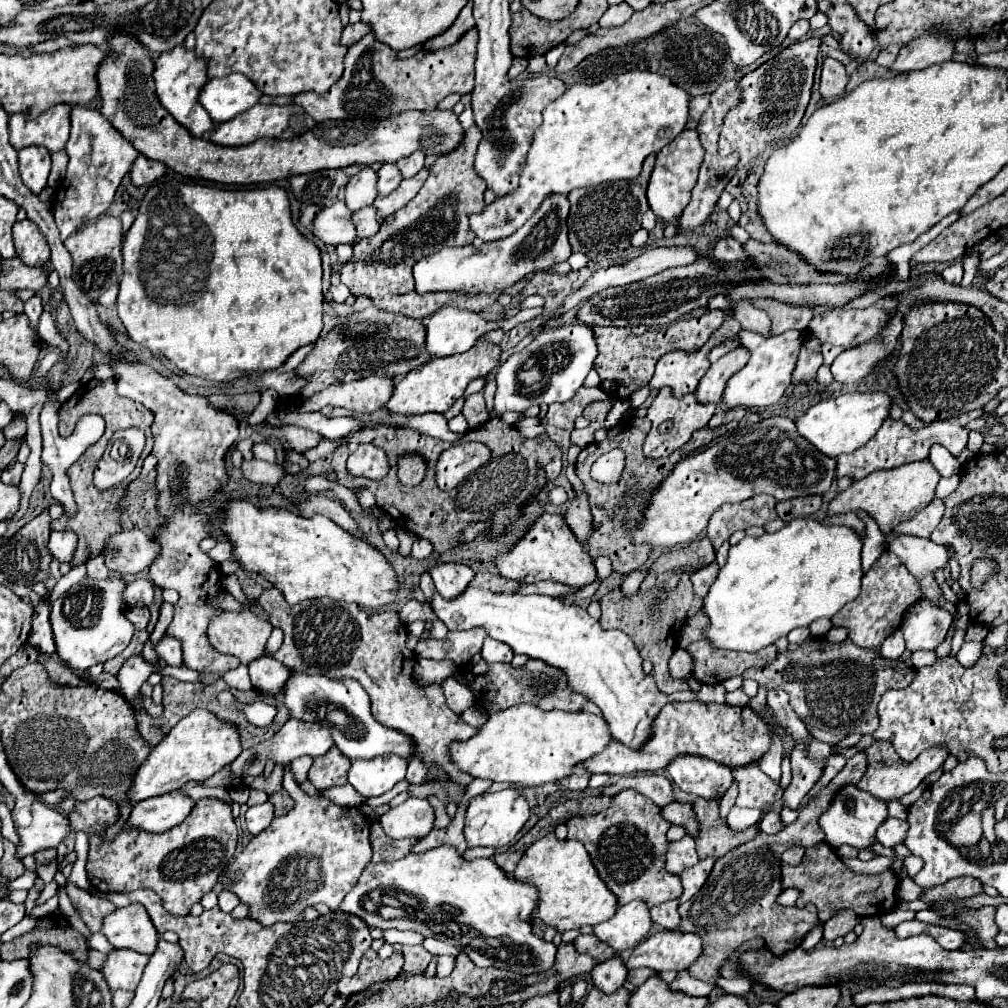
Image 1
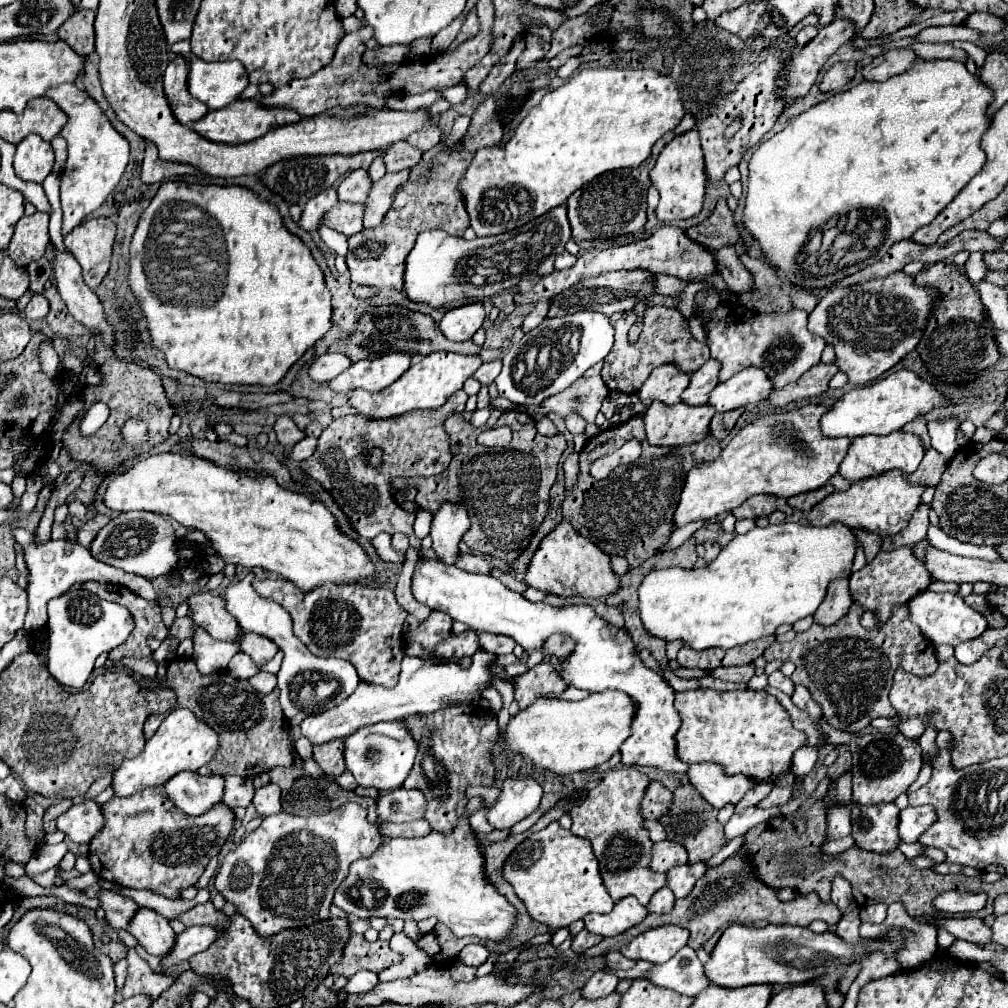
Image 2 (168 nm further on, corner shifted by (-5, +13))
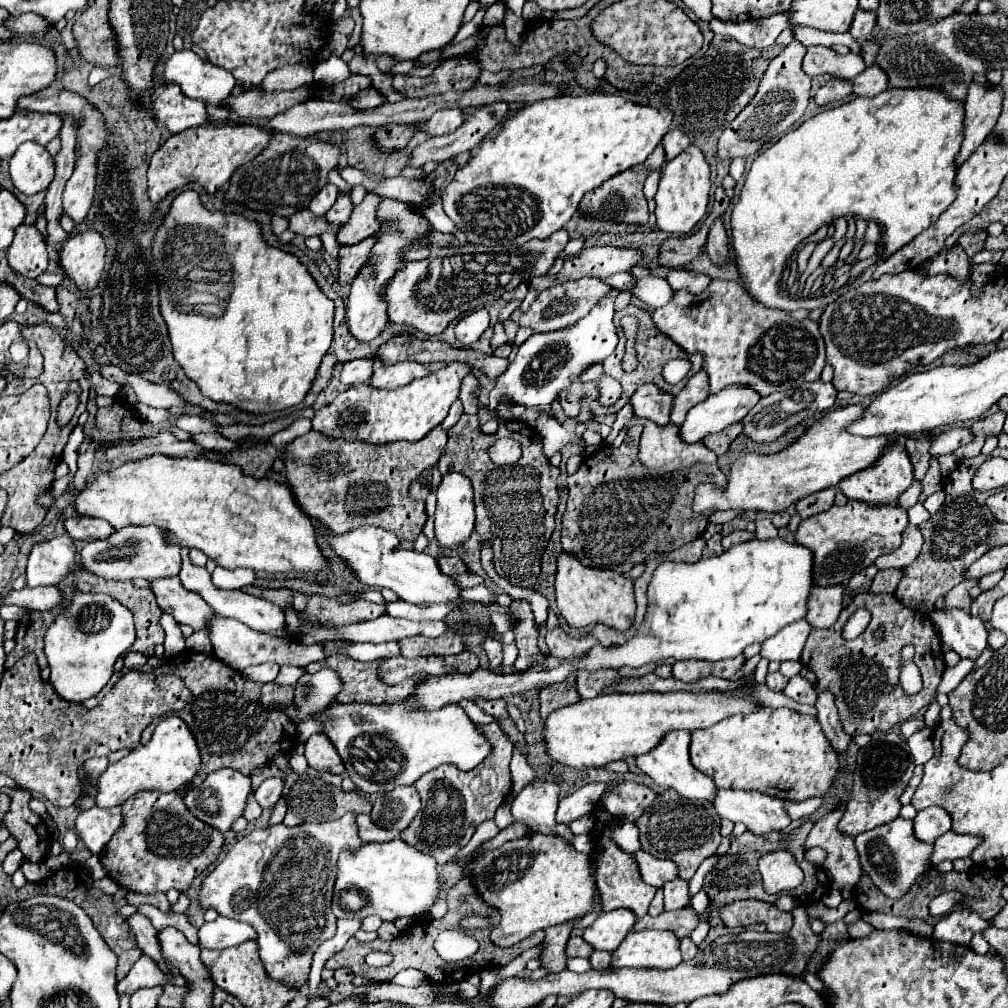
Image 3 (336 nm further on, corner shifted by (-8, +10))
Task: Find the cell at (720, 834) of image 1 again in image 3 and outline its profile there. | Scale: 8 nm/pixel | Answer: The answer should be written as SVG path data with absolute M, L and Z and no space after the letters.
M668 789L660 793L654 803L644 809L644 813L634 821L634 825L640 831L640 845L642 851L660 857L660 859L672 859L678 867L678 877L690 881L696 873L698 865L710 857L722 837L720 837L720 817L714 811L710 803L704 801L692 801L678 797L676 791Z

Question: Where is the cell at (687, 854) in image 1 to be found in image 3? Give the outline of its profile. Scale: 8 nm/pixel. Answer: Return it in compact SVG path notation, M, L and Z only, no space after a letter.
M636 851L634 861L638 863L638 871L640 871L644 883L648 883L652 887L662 889L664 883L678 877L676 865L672 861L668 861L668 859L656 859L656 857L650 857L644 851Z

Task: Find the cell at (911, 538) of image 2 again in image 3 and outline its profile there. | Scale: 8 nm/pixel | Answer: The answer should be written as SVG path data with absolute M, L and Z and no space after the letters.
M910 525L902 533L902 545L896 551L892 551L890 555L878 557L874 565L878 569L904 569L918 557L920 547L922 547L922 533L918 527Z

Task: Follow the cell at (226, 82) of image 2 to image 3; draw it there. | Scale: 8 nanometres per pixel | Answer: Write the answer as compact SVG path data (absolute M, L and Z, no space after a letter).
M192 49L174 51L174 55L164 63L162 81L180 85L186 97L212 105L220 105L230 97L230 91L236 85L230 71L202 61Z

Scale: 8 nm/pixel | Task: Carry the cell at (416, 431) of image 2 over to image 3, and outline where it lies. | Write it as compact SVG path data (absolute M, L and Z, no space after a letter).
M436 427L430 431L420 443L410 443L410 441L398 441L398 443L388 443L380 447L372 447L368 443L358 443L358 441L344 441L344 439L330 439L322 433L310 431L302 437L296 437L292 443L286 445L286 451L278 451L274 455L274 445L272 443L240 443L234 451L228 455L222 453L222 459L226 463L238 465L246 475L252 475L256 479L262 479L274 465L274 457L282 459L286 465L286 479L288 485L296 497L296 503L300 509L310 515L312 519L318 519L326 527L330 527L334 533L346 533L350 529L356 529L360 525L376 525L382 529L392 531L400 541L408 539L414 541L426 523L426 513L424 513L424 501L410 499L408 489L412 481L428 467L436 465L444 447L446 447L448 435L442 431L442 427Z

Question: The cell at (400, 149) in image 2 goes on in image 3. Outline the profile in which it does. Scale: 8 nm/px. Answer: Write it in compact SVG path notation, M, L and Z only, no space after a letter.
M506 101L478 107L454 133L432 137L424 145L416 147L416 151L410 155L412 167L422 167L428 161L444 161L474 149L506 117L508 109L510 105Z

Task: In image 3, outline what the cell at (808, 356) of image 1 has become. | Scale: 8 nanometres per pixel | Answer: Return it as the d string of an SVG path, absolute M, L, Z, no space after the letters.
M714 279L698 295L690 295L690 291L686 289L674 291L674 297L664 307L650 311L650 317L654 327L666 337L674 339L674 343L678 343L688 355L700 353L704 357L702 369L708 373L710 393L718 393L730 385L744 385L744 387L754 387L754 391L758 391L760 397L766 397L776 391L786 391L788 387L794 385L818 381L826 365L824 339L820 335L816 321L812 319L798 321L788 313L782 313L778 309L766 309L754 303L738 281Z

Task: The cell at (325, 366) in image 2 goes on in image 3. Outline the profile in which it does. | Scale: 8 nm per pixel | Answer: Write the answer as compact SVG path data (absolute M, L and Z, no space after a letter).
M352 359L344 363L340 381L346 385L354 385L360 381L368 381L372 375L372 359Z

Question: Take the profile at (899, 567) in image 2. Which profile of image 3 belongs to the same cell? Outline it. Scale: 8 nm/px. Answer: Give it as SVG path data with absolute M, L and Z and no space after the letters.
M884 569L878 571L878 575L872 579L872 593L892 593L896 589L896 585L902 579L902 569Z

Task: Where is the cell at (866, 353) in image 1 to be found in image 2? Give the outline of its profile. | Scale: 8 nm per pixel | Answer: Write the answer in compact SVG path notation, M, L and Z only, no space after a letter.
M835 360L829 364L819 362L815 368L805 372L797 382L793 382L785 388L773 390L769 400L775 408L783 408L783 406L797 402L797 400L803 400L803 398L821 396L829 388L829 380L837 374L837 370L839 368L835 368Z

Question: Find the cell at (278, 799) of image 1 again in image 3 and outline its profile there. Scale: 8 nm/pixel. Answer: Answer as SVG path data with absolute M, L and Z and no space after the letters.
M276 753L272 757L272 761L284 769L288 773L286 781L284 781L284 797L286 797L286 803L288 803L288 813L286 813L286 819L284 823L288 827L294 827L294 825L302 825L302 823L308 823L308 821L328 821L328 819L340 819L344 813L368 813L372 809L372 805L368 803L368 799L360 797L358 793L346 793L342 791L342 787L336 787L336 785L330 785L330 783L324 783L322 779L318 777L308 777L308 775L296 775L290 771L288 767L288 753Z

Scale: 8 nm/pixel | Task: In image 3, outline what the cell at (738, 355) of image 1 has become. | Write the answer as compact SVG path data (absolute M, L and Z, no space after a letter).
M704 371L696 373L694 377L688 379L686 387L674 397L672 409L670 409L670 423L674 425L682 425L686 413L700 401L704 401L708 397L708 375Z

